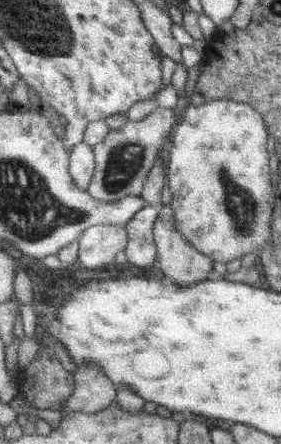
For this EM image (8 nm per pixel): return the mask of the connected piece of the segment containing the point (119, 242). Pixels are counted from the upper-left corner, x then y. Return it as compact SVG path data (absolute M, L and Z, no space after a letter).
M111 224L90 227L80 238L80 261L86 269L116 263L118 253L127 252L129 241L126 227Z

